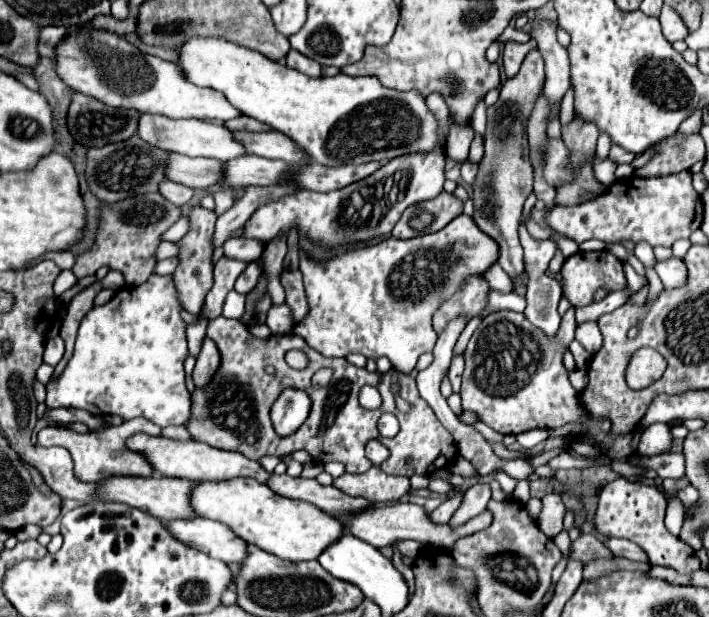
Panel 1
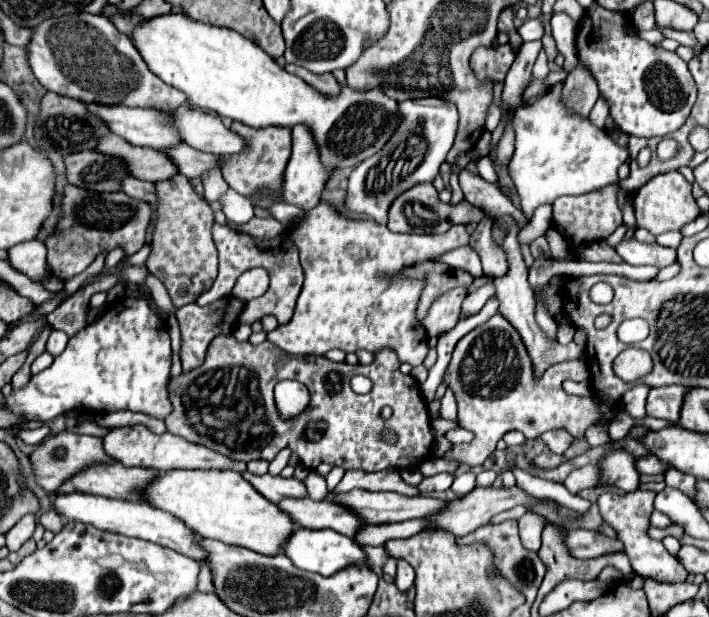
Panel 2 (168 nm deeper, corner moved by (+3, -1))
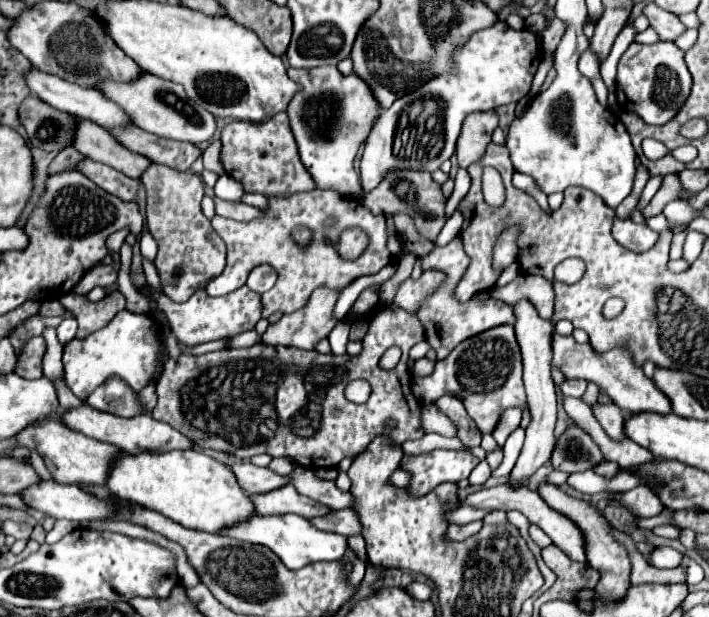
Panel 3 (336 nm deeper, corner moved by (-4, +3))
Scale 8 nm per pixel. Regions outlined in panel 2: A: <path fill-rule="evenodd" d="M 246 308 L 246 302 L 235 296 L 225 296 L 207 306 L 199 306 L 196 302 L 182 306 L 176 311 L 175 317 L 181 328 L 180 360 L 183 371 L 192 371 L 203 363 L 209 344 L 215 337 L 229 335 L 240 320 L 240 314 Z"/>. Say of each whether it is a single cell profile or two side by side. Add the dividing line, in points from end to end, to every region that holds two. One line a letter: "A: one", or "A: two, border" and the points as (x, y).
A: one

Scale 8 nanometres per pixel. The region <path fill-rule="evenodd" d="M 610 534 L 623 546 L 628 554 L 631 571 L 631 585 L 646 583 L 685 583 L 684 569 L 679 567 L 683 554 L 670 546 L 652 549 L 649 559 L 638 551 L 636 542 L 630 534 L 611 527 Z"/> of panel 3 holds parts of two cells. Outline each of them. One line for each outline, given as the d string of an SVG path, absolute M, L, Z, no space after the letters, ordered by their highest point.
M611 527L610 534L613 538L623 546L628 554L631 571L631 585L640 585L646 583L685 583L684 569L677 567L674 569L657 569L651 567L647 558L638 551L636 542L634 542L630 534Z
M658 546L649 554L651 567L657 569L674 569L679 567L683 554L670 546Z

